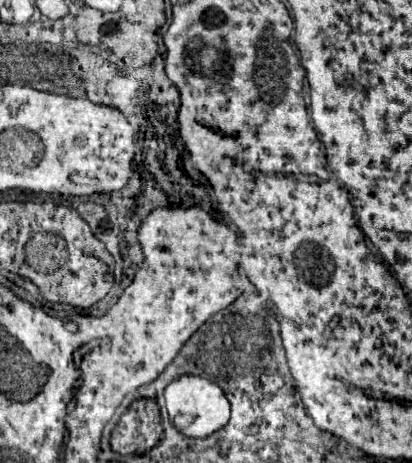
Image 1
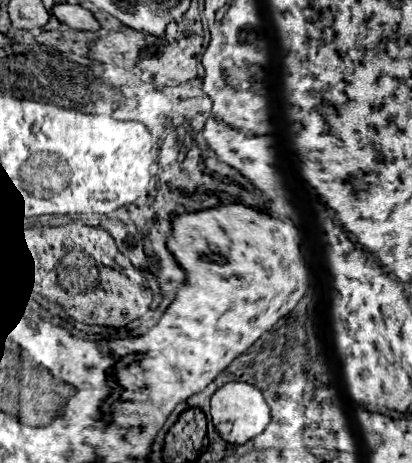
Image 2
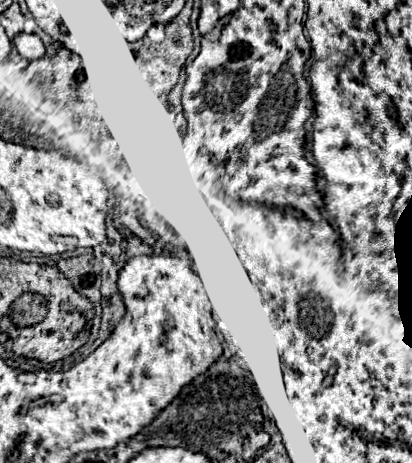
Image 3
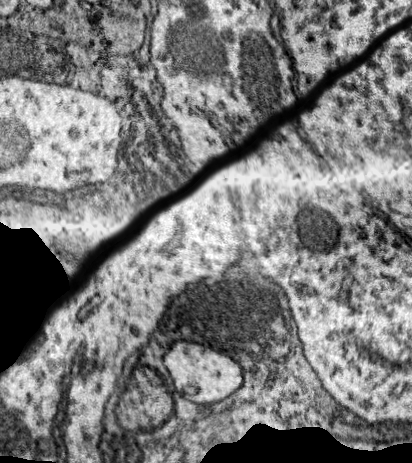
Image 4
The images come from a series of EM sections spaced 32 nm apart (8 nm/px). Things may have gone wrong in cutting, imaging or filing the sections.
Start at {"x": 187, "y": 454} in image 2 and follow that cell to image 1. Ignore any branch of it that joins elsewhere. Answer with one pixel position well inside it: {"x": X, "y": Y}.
{"x": 141, "y": 429}

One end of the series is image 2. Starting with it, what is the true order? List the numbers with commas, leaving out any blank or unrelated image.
2, 1, 3, 4

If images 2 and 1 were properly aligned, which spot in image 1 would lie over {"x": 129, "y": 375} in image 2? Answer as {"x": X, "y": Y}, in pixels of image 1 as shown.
{"x": 90, "y": 359}

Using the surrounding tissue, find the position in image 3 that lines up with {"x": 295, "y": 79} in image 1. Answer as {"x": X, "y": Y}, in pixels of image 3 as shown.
{"x": 303, "y": 111}

